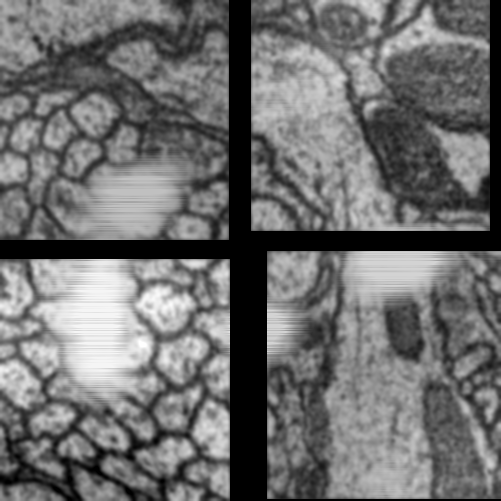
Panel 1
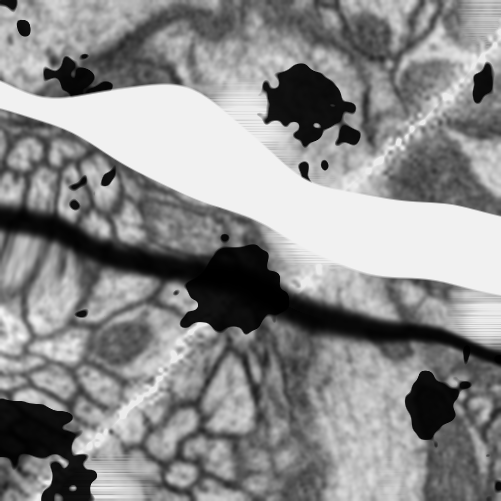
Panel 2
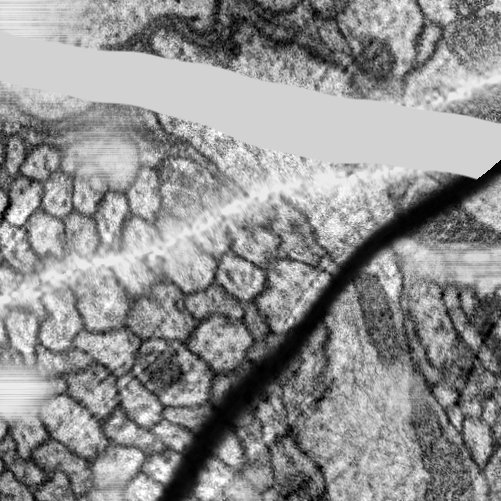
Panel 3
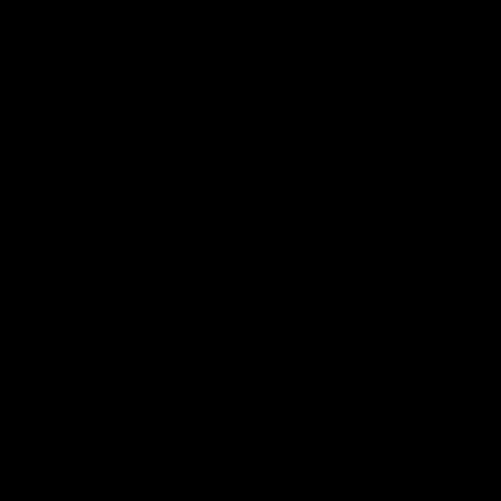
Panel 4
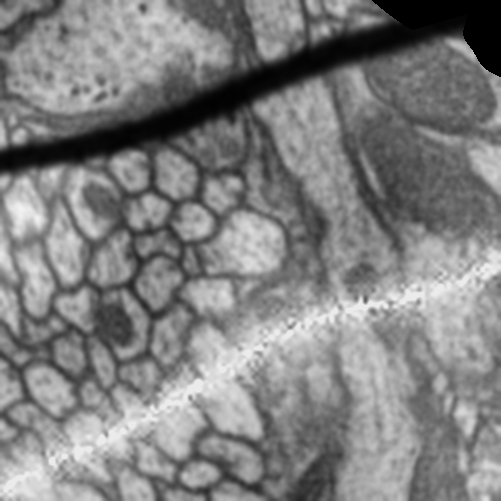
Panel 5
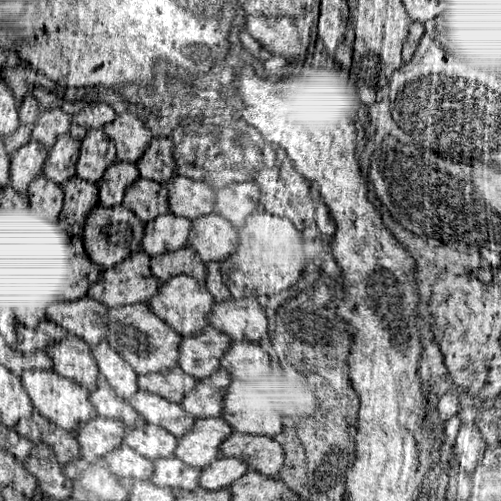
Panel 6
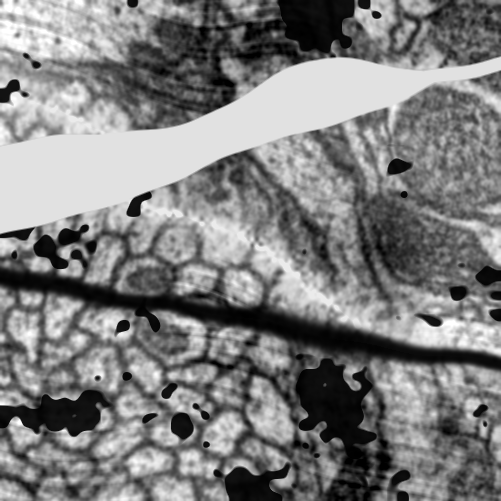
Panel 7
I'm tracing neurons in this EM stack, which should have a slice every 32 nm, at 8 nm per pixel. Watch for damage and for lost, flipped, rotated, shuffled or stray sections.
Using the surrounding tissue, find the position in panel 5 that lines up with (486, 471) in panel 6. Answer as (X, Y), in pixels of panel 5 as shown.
(483, 446)

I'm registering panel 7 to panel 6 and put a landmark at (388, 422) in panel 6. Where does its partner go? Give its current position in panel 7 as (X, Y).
(412, 426)

